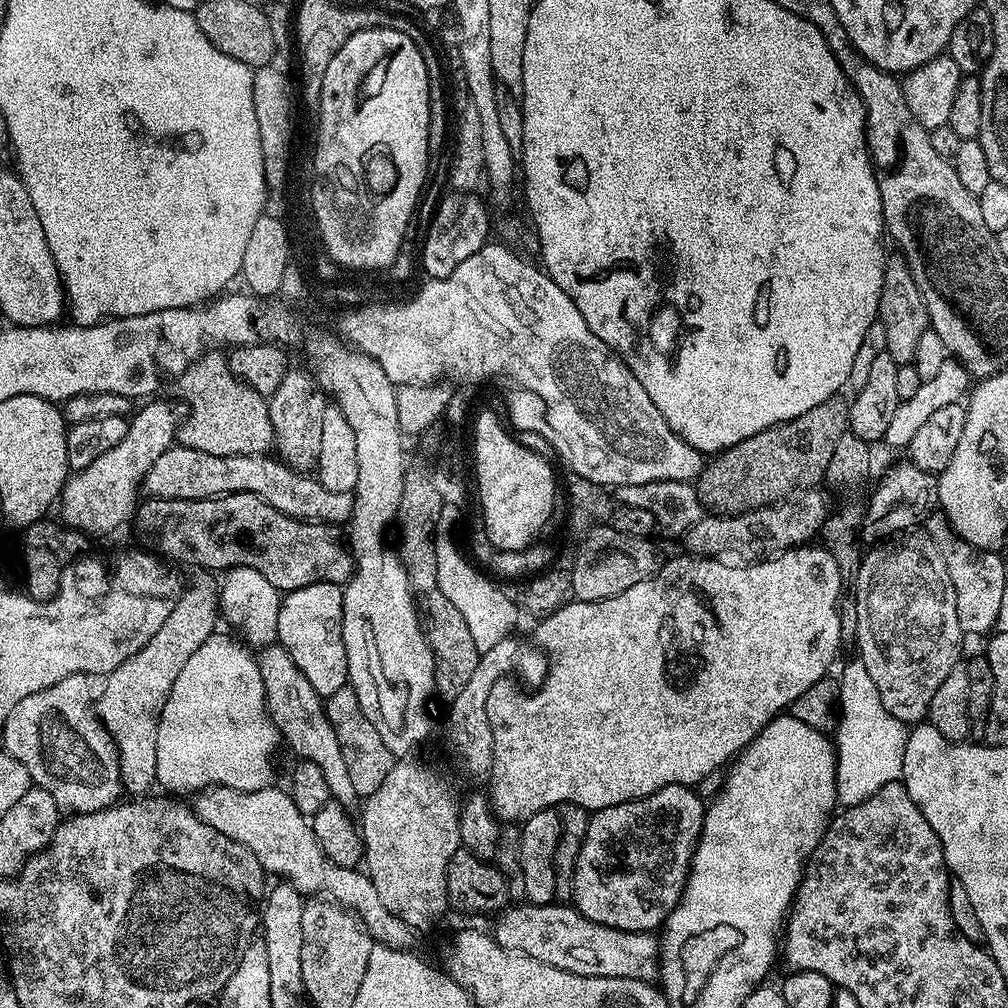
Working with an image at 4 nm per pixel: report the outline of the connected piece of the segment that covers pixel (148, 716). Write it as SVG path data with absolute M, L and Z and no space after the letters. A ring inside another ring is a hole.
M200 574L200 577L193 582L192 588L185 587L183 591L181 591L180 595L175 597L170 614L166 620L162 622L162 626L158 626L158 632L154 634L148 642L143 644L143 646L140 647L140 649L138 649L133 656L126 658L126 662L122 662L122 666L118 666L113 672L109 672L106 679L103 681L103 684L105 683L104 689L102 689L101 692L99 689L98 692L98 715L101 722L104 723L105 730L111 734L112 741L116 744L116 753L120 759L120 779L123 787L127 789L127 791L129 788L130 791L136 792L132 794L147 793L144 791L146 791L151 784L155 785L157 783L156 767L158 766L158 722L160 721L160 715L166 706L166 702L170 698L170 690L174 690L174 682L178 678L178 674L182 670L182 666L186 666L186 662L190 662L190 654L194 654L198 650L198 646L202 646L202 642L209 640L210 637L217 631L216 620L218 621L218 588L215 583L212 585L211 582L204 576L207 575Z

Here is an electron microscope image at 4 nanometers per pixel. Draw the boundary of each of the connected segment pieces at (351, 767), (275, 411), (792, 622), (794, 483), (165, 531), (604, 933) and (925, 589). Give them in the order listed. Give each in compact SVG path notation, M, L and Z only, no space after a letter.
M351 686L334 690L334 694L324 700L324 709L330 718L330 726L334 726L334 734L338 734L338 746L342 746L342 758L346 758L350 783L354 785L357 797L366 798L374 794L392 769L394 757L391 750L386 742L382 742L378 730L374 730L370 718L362 714L362 706L358 706L358 694L354 694Z
M289 370L282 382L278 382L278 390L267 397L267 402L270 426L274 426L276 439L274 448L279 459L295 472L311 473L322 450L322 414L326 407L326 393L321 390L311 372Z
M812 547L790 548L779 556L760 560L745 568L722 566L722 562L709 560L707 556L683 554L665 564L663 561L650 578L630 586L630 590L622 590L622 594L614 598L602 598L598 602L572 599L560 609L545 615L536 628L535 641L547 653L550 661L548 676L543 684L529 691L529 696L523 696L511 684L511 679L503 678L494 682L494 690L490 690L490 702L486 702L486 718L490 720L494 740L486 792L493 813L504 822L523 822L538 814L538 810L556 808L561 804L577 804L589 810L599 810L649 796L662 790L662 786L696 786L699 780L706 779L711 772L718 771L720 767L723 769L775 716L788 710L803 691L827 677L830 672L828 667L836 660L836 651L840 648L842 566L827 548Z
M833 398L798 418L770 426L725 452L713 455L696 477L694 485L705 513L713 516L737 516L762 506L776 504L809 488L826 477L826 466L838 447L838 438L849 431L847 399Z
M231 492L228 496L210 496L207 500L144 498L137 503L135 524L136 536L144 543L141 545L165 561L177 560L180 564L197 564L200 570L249 567L258 570L267 581L284 594L318 582L343 586L352 576L354 567L351 551L342 539L339 527L290 518L282 514L282 510L274 510L274 506L262 502L262 498L245 492Z
M516 902L505 907L495 920L494 935L504 949L558 966L558 970L583 976L628 977L649 982L659 975L659 939L655 933L622 931L590 922L590 918L567 903Z
M916 530L911 534L901 534L891 542L880 542L869 552L865 551L862 556L862 563L855 569L856 572L856 644L860 647L858 658L866 664L867 673L874 678L874 683L878 686L882 702L886 710L902 721L904 725L915 726L927 717L928 703L930 698L938 691L938 686L950 674L950 670L961 659L960 656L960 623L958 622L958 610L956 609L956 599L954 598L954 582L950 582L950 570L946 570L946 562L942 562L942 554L938 554L938 546L929 538L927 531Z

